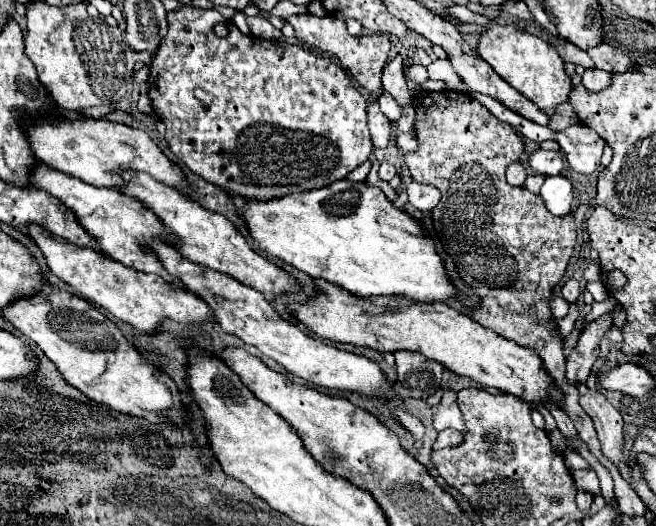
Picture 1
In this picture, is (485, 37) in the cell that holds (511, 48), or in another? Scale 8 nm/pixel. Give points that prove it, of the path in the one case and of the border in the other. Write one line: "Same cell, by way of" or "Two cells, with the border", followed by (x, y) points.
Same cell, by way of (490, 50)

